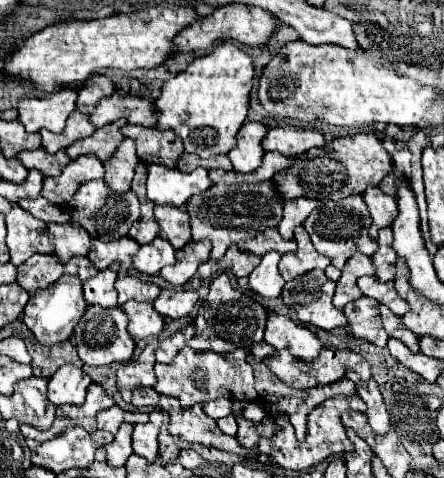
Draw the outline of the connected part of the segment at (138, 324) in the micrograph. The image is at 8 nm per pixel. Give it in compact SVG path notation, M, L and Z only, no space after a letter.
M130 300L120 308L128 314L128 332L134 340L158 338L164 330L164 318L154 310L152 304Z

